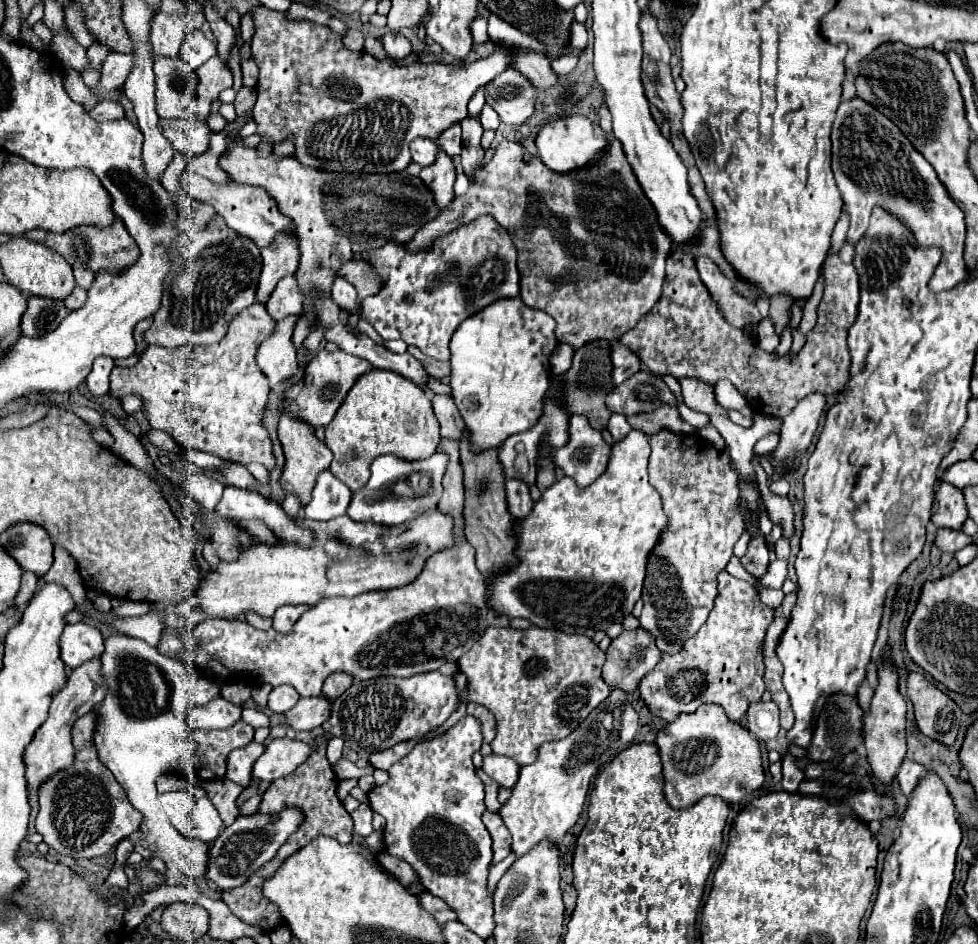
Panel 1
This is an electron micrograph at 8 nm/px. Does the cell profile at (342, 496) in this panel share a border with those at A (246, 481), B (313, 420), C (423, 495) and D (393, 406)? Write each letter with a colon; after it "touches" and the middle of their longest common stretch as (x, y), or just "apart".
A: apart
B: apart
C: touches (349, 502)
D: touches (339, 480)

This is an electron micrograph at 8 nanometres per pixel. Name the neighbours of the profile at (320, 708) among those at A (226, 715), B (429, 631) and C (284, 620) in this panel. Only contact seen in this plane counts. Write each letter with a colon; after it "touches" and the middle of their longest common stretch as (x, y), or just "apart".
A: apart
B: touches (310, 696)
C: apart

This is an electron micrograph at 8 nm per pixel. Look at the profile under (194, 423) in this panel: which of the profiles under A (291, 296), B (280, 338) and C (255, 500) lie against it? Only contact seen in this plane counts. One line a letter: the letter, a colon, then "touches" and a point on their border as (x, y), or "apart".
A: touches (268, 313)
B: touches (256, 354)
C: apart

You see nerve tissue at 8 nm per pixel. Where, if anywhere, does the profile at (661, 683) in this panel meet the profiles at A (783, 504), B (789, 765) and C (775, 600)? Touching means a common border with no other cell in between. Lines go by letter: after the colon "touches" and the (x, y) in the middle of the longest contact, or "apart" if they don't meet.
A: apart
B: apart
C: touches (760, 598)

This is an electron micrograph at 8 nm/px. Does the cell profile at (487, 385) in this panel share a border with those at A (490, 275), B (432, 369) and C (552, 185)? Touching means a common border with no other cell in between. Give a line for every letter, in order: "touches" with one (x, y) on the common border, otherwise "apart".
A: touches (473, 315)
B: touches (450, 368)
C: touches (546, 313)

